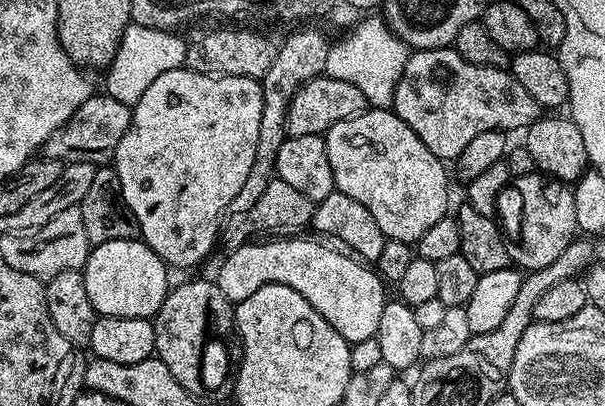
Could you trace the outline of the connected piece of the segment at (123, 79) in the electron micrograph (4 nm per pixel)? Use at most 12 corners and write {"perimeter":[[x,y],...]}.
{"perimeter":[[128,24],[105,93],[136,105],[159,75],[185,66],[171,30]]}

